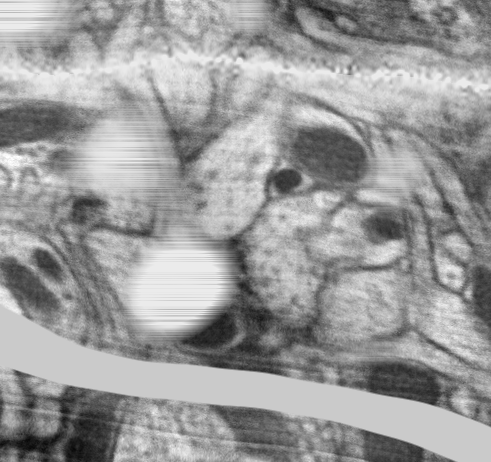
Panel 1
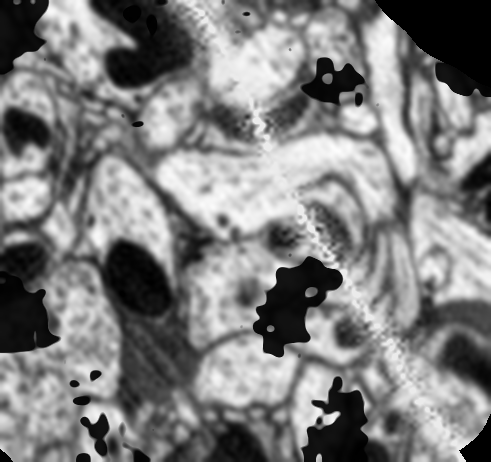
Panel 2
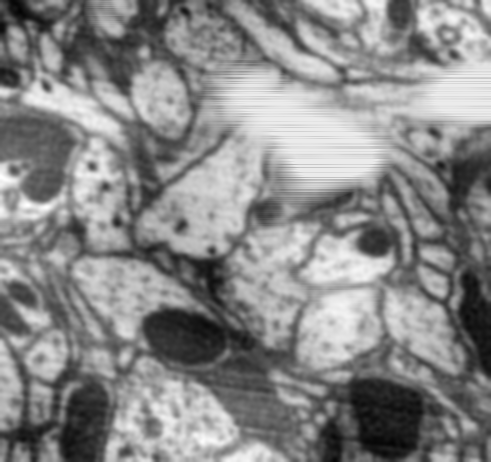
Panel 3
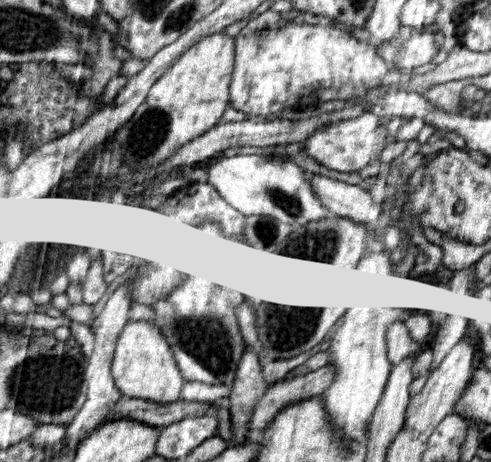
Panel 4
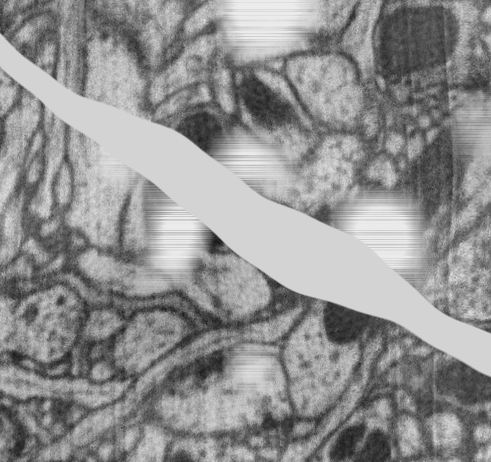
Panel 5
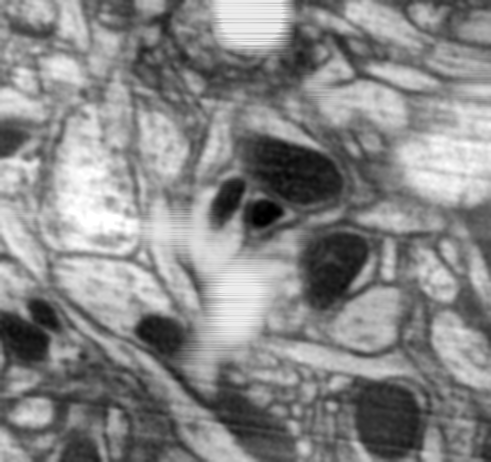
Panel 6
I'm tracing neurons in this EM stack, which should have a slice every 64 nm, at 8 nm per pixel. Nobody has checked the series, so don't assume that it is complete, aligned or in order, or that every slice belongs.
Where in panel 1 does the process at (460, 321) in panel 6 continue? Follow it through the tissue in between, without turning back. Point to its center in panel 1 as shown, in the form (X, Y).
(438, 313)

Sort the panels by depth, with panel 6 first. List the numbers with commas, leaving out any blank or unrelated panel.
6, 4, 5, 1, 3, 2

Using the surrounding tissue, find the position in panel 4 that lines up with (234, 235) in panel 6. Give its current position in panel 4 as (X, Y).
(245, 202)

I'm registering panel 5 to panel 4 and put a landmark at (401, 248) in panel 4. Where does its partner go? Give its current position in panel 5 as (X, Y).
(78, 256)

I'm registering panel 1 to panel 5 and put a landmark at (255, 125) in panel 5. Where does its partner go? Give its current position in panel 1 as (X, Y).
(345, 215)

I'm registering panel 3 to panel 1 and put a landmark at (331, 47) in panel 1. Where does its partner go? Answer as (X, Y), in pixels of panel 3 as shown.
(336, 64)

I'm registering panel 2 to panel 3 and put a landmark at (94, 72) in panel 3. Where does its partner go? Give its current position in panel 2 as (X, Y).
(230, 4)

